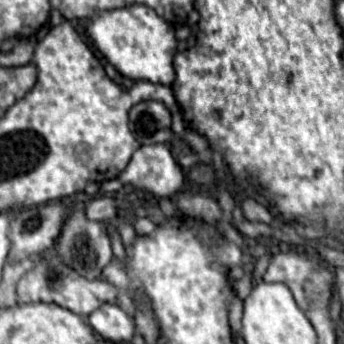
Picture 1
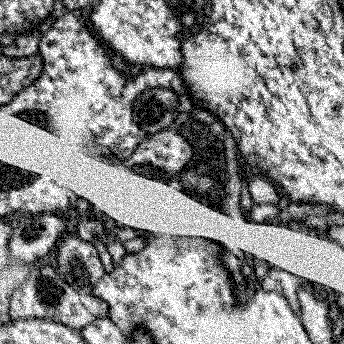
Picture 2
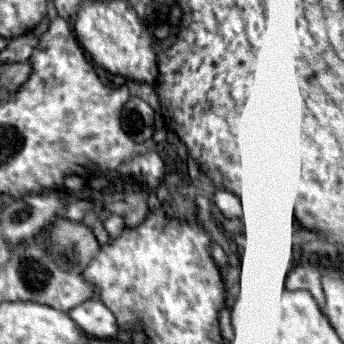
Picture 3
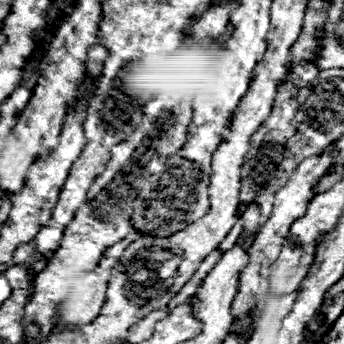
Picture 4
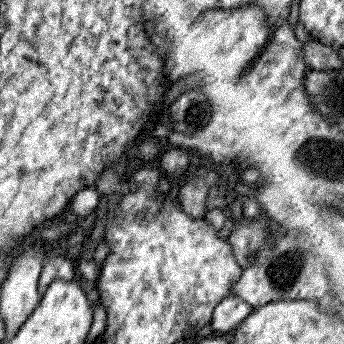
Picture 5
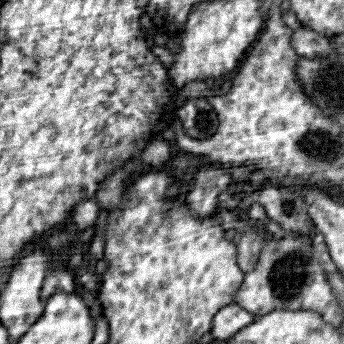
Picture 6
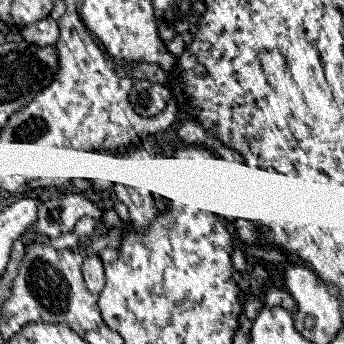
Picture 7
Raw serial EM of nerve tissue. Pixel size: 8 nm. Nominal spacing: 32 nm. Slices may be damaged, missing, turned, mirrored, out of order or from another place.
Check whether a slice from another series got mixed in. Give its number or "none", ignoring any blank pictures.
4

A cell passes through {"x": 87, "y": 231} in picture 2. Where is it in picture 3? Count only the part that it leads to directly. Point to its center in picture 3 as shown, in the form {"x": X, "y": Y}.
{"x": 76, "y": 210}

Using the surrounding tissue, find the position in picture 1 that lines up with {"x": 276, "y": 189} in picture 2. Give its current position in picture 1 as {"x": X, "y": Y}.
{"x": 268, "y": 208}

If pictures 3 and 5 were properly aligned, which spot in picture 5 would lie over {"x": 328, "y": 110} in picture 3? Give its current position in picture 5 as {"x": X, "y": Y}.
{"x": 31, "y": 98}

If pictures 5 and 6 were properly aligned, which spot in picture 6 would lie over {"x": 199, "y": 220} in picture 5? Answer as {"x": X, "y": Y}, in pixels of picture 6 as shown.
{"x": 207, "y": 222}

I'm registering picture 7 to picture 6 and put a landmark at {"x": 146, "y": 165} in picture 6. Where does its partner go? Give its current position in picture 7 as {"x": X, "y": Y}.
{"x": 201, "y": 142}

